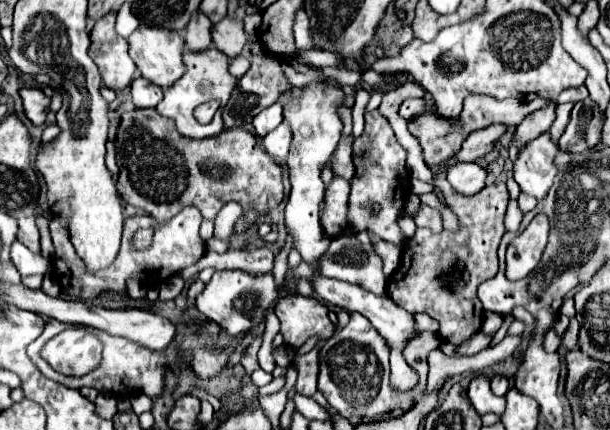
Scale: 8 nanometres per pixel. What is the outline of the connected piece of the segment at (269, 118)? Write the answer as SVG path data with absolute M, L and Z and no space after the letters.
M276 102L270 108L262 110L258 116L254 116L252 126L254 126L254 130L256 130L258 136L264 136L266 132L274 130L280 122L282 122L282 104Z

